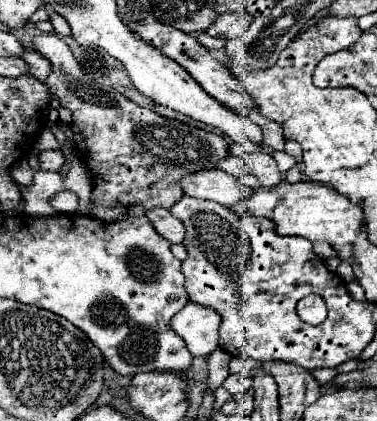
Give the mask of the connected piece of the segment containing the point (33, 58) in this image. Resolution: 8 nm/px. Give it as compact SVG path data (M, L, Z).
M26 50L24 54L22 54L22 58L32 66L32 74L38 78L38 80L46 80L48 78L48 74L50 74L50 64L48 64L48 60L40 54L40 52L36 52L36 50Z

